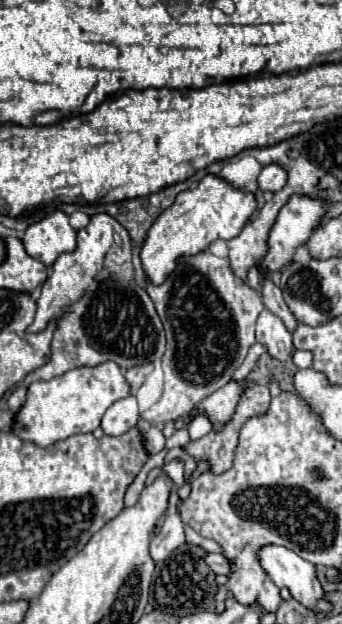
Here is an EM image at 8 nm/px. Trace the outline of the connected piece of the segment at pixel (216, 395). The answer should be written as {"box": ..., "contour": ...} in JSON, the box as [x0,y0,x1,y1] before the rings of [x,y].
{"box":[197,380,249,430],"contour":[[[247,380],[245,382],[229,382],[221,390],[213,392],[211,396],[207,396],[197,406],[197,410],[203,412],[203,414],[209,414],[211,422],[213,422],[213,428],[219,430],[231,418],[231,414],[235,412],[239,396],[241,396],[243,388],[247,388],[247,386],[249,386]]]}

